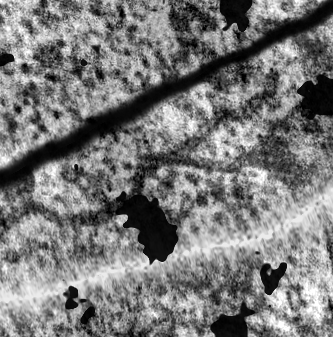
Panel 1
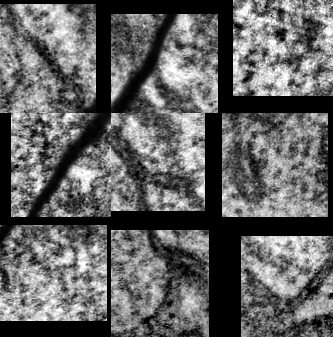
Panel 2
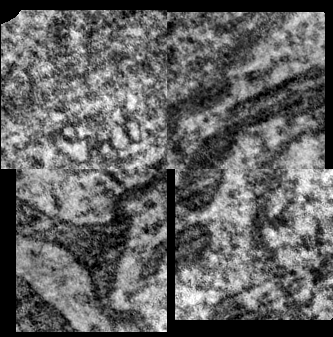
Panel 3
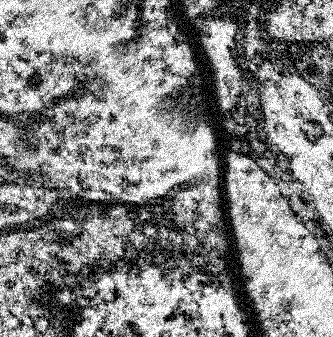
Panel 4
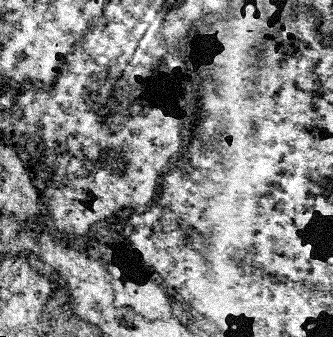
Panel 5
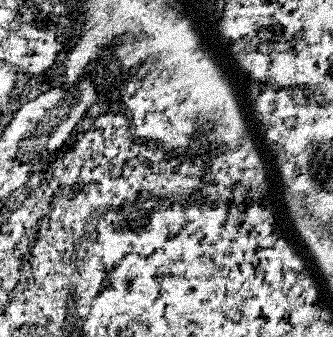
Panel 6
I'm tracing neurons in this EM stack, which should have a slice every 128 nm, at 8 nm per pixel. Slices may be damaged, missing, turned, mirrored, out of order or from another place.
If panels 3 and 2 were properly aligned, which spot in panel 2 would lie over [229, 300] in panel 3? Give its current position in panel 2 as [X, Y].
[307, 141]

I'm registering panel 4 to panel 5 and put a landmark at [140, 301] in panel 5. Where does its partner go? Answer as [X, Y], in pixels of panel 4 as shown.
[293, 157]

